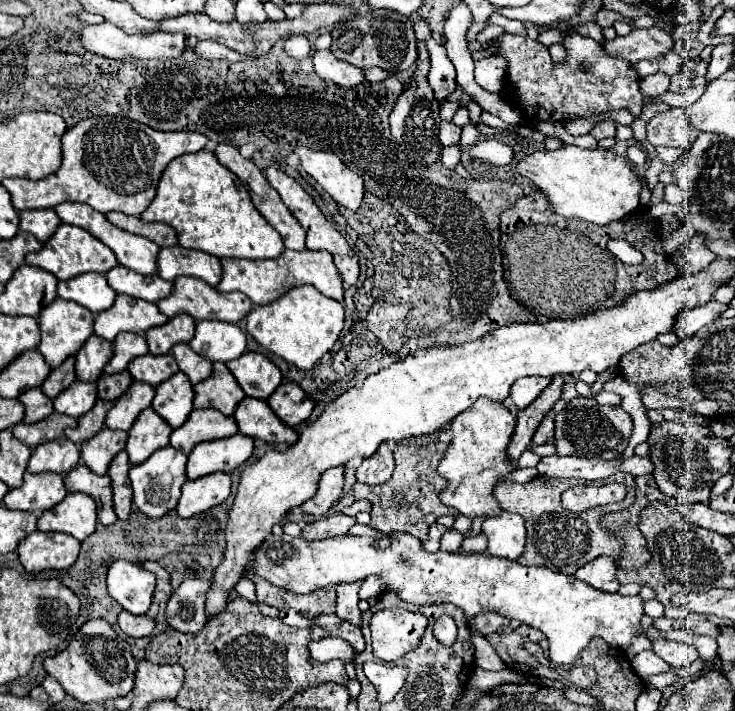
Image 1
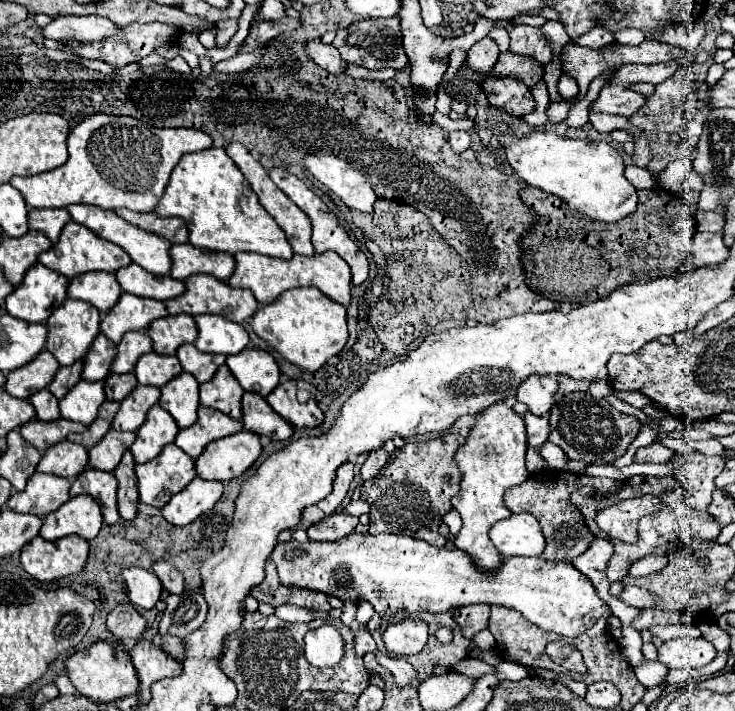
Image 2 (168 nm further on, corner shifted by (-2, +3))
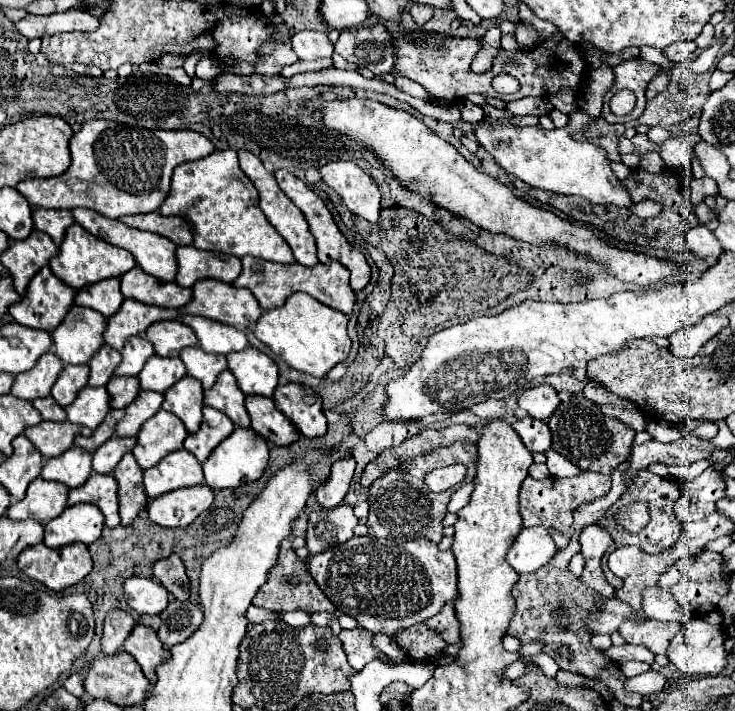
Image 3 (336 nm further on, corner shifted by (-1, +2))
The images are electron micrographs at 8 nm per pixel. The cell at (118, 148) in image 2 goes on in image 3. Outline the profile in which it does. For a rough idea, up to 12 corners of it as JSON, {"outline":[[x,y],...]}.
{"outline":[[91,119],[31,207],[157,211],[173,169],[215,151],[189,129]]}

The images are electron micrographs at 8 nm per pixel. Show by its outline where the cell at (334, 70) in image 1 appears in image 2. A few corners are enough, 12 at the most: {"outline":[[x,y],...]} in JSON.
{"outline":[[320,40],[306,44],[306,54],[330,74],[346,74],[338,50]]}

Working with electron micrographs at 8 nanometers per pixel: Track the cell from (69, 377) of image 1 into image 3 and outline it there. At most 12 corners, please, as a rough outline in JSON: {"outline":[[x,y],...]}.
{"outline":[[65,365],[51,389],[61,407],[87,387],[89,365]]}

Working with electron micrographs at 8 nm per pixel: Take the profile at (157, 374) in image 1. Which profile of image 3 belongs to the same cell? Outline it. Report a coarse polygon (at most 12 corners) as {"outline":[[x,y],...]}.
{"outline":[[153,355],[139,373],[141,389],[163,393],[183,377],[179,357]]}

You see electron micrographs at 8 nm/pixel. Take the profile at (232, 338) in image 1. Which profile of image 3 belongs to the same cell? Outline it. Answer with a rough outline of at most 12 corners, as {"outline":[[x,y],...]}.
{"outline":[[183,315],[207,353],[227,355],[247,347],[247,337],[205,317]]}

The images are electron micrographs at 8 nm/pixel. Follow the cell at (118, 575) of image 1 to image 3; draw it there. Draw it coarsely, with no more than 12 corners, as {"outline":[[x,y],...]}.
{"outline":[[129,577],[127,605],[159,615],[169,603],[167,589],[153,579]]}

